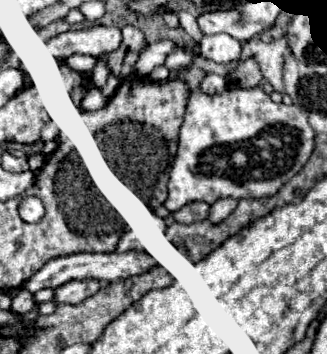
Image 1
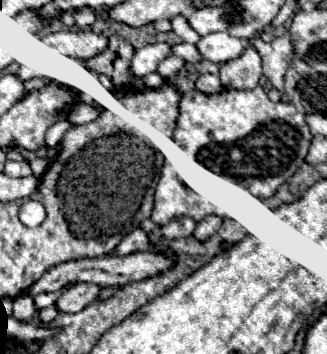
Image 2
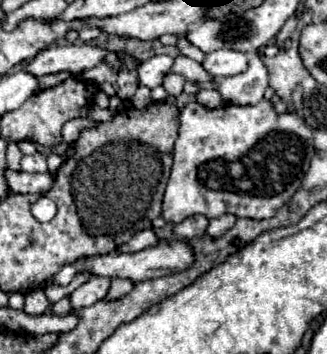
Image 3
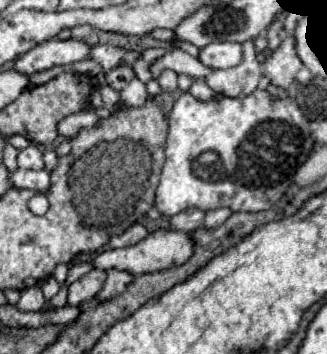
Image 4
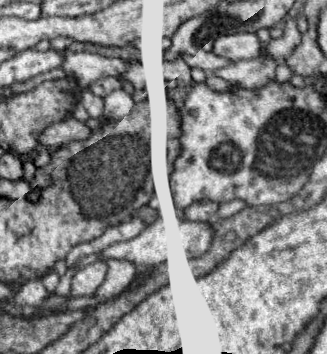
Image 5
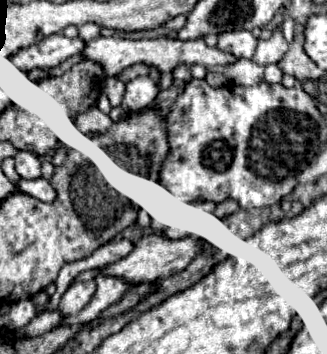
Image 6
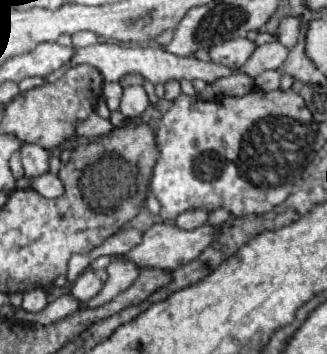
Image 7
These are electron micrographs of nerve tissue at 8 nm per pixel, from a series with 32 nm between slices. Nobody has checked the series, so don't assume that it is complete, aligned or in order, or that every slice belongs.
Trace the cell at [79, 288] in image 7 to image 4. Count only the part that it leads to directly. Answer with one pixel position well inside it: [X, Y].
[80, 291]

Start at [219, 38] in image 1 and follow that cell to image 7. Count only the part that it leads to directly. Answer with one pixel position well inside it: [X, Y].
[234, 54]

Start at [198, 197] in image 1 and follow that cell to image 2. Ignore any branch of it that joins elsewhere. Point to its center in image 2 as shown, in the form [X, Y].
[240, 144]

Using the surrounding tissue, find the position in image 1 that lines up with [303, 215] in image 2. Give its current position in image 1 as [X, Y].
[306, 218]

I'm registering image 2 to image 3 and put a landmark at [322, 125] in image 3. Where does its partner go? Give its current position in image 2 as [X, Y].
[319, 111]

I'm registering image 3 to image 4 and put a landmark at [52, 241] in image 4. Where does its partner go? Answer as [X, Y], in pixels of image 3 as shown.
[57, 246]

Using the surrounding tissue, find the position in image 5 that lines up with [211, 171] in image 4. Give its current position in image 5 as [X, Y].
[229, 162]

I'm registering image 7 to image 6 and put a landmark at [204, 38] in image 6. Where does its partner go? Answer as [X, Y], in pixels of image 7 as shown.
[191, 52]

